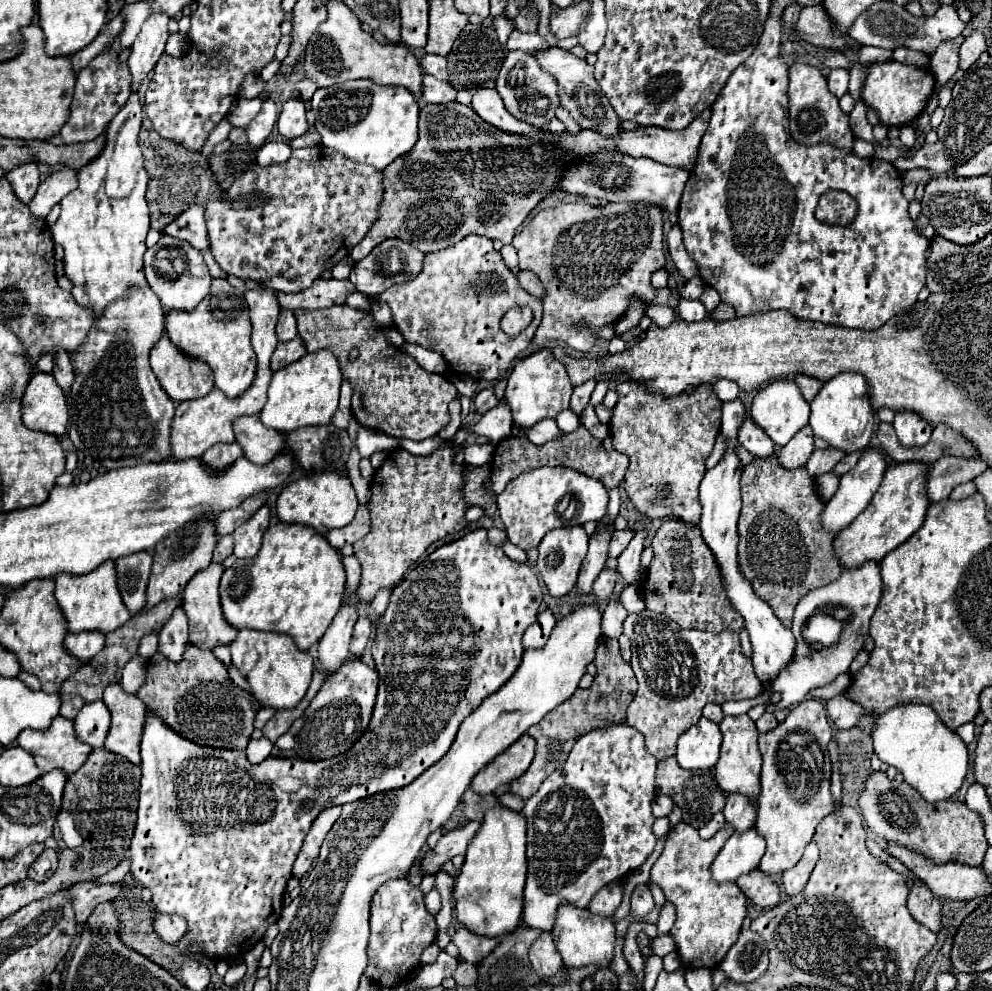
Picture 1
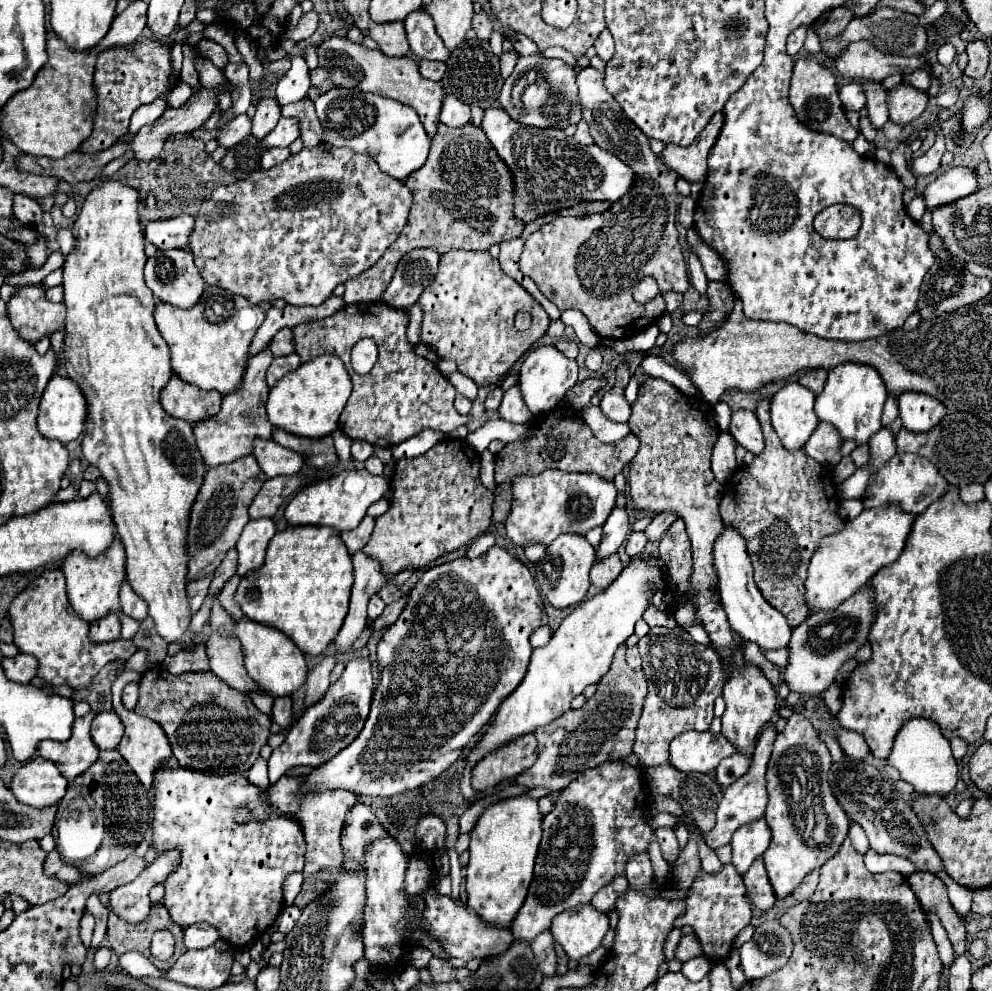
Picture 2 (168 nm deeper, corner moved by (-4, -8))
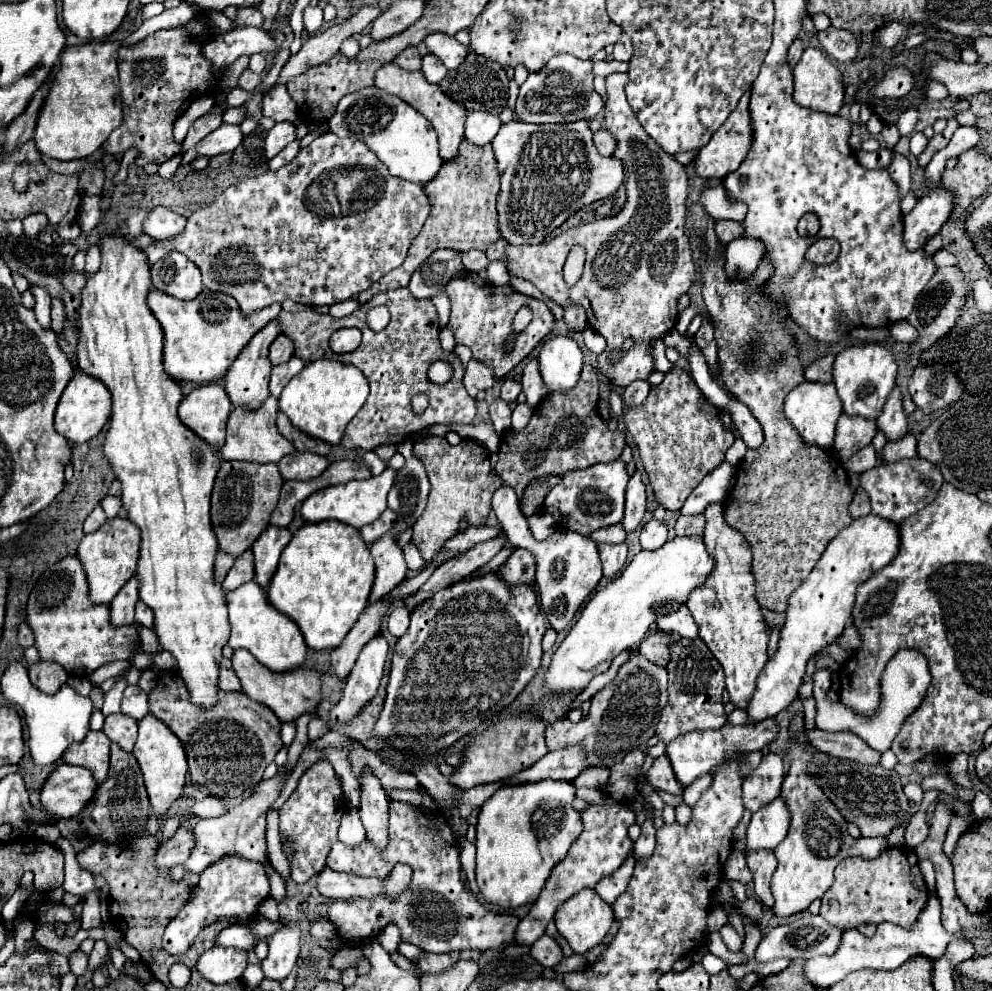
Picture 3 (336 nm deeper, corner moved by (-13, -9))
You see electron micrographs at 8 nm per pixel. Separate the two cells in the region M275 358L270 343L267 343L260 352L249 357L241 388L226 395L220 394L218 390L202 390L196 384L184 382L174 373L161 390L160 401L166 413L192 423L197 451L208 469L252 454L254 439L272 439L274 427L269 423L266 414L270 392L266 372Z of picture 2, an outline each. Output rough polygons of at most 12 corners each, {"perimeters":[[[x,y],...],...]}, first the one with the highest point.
{"perimeters":[[[267,343],[249,357],[241,388],[218,414],[192,423],[208,469],[272,439],[266,414]],[[174,373],[160,392],[163,409],[189,423],[218,414],[223,395]]]}

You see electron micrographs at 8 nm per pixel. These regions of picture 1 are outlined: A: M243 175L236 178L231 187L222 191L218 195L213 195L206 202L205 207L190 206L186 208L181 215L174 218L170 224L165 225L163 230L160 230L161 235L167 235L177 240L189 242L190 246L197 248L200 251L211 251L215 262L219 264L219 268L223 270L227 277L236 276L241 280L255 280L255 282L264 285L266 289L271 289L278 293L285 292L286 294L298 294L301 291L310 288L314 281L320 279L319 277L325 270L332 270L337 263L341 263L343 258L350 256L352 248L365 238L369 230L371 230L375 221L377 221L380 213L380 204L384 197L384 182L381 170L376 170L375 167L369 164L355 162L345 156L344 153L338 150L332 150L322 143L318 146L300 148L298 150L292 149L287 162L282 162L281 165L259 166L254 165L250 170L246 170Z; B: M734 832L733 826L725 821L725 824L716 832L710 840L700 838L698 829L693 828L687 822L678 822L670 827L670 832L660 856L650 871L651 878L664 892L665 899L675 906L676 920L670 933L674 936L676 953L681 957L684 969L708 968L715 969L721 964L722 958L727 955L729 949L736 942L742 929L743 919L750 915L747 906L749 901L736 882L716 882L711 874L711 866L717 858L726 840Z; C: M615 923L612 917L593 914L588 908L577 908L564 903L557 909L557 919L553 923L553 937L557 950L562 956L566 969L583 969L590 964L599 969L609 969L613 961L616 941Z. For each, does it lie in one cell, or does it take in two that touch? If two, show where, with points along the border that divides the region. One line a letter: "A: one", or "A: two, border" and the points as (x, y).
A: two, border (204, 207), (205, 236), (210, 249)
B: one
C: one

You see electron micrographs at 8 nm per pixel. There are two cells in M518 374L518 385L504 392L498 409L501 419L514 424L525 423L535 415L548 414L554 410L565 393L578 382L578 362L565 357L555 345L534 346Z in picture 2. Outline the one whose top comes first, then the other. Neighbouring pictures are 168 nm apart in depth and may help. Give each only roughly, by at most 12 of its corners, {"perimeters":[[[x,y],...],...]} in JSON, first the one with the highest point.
{"perimeters":[[[534,346],[518,374],[534,417],[554,410],[578,382],[578,362]],[[518,385],[504,392],[498,412],[514,424],[532,419]]]}

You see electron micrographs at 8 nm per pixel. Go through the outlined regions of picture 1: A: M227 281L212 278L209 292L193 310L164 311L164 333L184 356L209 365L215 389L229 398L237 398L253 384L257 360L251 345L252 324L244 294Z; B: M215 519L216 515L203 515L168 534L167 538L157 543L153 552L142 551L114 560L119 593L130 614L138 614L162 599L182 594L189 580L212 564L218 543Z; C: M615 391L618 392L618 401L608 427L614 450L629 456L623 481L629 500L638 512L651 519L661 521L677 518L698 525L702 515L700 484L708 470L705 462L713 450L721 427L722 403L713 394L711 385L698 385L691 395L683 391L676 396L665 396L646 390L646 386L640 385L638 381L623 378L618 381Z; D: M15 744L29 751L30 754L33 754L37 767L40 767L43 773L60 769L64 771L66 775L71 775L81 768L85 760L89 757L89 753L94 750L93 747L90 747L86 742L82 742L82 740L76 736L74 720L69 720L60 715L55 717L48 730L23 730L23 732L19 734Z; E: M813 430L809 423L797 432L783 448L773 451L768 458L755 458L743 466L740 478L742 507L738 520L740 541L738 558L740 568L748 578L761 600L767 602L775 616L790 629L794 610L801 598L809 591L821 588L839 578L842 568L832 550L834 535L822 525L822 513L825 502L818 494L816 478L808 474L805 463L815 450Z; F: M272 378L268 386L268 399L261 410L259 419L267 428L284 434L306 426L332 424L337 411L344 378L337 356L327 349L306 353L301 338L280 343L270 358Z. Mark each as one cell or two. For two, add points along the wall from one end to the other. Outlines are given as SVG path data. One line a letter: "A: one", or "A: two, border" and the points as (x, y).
A: one
B: two, border (153, 552), (150, 574), (145, 590), (144, 608)
C: one
D: one
E: two, border (778, 450), (778, 461), (783, 466), (792, 468), (803, 465)
F: two, border (306, 353), (299, 359), (272, 372)

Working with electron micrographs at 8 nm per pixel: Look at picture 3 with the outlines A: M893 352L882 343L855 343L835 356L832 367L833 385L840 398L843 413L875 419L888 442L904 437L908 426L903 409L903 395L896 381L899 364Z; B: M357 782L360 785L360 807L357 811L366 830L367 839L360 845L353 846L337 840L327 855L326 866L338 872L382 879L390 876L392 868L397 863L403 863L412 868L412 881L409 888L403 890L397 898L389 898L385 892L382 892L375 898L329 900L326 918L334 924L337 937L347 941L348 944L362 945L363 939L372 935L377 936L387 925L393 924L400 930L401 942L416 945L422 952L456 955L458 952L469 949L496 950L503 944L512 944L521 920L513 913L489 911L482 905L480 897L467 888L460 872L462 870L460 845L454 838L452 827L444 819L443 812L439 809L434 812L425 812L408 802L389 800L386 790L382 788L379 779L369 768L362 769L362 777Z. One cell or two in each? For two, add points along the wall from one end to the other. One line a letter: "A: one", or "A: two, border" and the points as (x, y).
A: two, border (896, 381), (886, 400), (876, 419)
B: two, border (389, 800), (387, 809), (388, 844), (380, 848), (367, 839)

